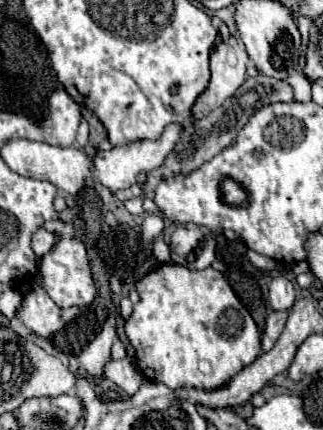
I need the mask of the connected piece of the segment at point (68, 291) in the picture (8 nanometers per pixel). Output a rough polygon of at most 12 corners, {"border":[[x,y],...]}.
{"border":[[48,221],[60,233],[40,271],[62,309],[96,297],[84,243],[74,225]]}

